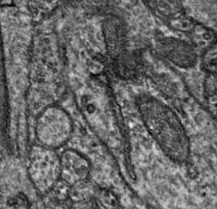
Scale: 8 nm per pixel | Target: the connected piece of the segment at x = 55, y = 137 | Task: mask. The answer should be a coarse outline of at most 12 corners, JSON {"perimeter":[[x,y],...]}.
{"perimeter":[[57,105],[47,107],[36,124],[39,144],[59,150],[72,122]]}

